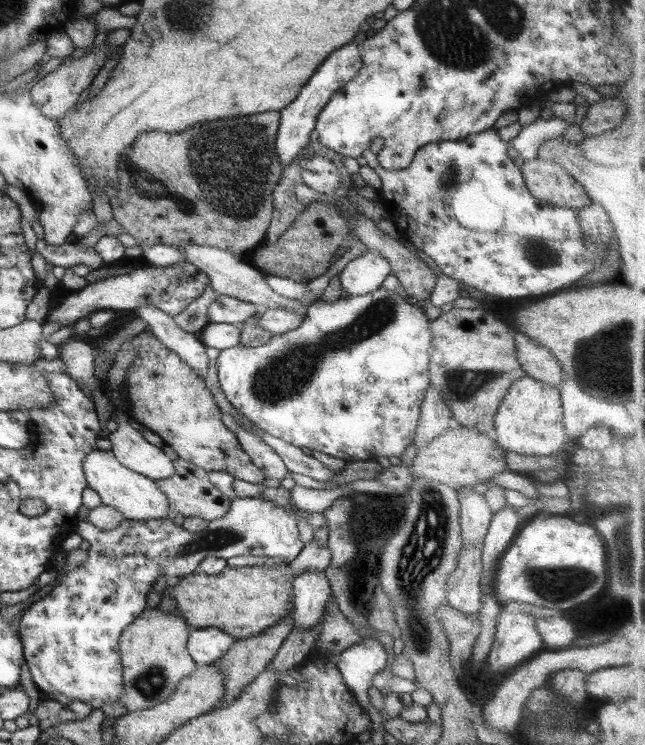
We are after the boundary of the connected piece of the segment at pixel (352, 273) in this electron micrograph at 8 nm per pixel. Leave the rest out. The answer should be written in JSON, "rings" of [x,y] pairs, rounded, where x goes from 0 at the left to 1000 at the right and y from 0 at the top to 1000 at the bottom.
{"rings":[[[569,336],[540,352],[526,373],[530,389],[536,391],[540,397],[558,397],[589,388],[592,379],[606,365],[605,350],[589,344],[586,337]]]}

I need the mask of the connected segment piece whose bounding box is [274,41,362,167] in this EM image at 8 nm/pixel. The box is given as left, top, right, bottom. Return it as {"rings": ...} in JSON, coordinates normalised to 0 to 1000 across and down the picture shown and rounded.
{"rings":[[[543,56],[530,62],[530,64],[515,68],[515,71],[502,81],[502,86],[496,89],[478,111],[465,121],[462,130],[443,145],[433,148],[436,154],[433,172],[426,183],[425,196],[426,204],[437,217],[437,223],[447,223],[481,191],[482,177],[488,173],[491,157],[496,149],[515,133],[515,129],[543,111],[561,90],[561,78],[558,77],[558,62],[552,56]]]}

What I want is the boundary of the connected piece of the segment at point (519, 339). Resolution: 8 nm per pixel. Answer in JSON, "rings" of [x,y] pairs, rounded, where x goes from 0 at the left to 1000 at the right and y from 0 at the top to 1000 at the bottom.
{"rings":[[[795,446],[795,450],[800,481],[806,485],[812,499],[837,513],[847,513],[859,521],[867,521],[874,499],[865,482],[859,481],[859,475],[848,467],[822,458],[819,451],[806,448],[806,446]]]}

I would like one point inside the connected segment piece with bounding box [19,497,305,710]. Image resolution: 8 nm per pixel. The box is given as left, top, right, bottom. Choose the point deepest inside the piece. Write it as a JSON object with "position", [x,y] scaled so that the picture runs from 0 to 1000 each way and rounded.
{"position":[110,855]}

